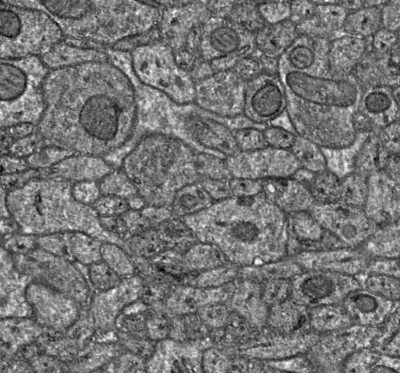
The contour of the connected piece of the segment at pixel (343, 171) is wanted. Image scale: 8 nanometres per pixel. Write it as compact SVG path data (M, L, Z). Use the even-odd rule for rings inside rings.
M356 131L355 139L348 147L331 148L319 146L326 159L327 170L334 173L340 181L354 173L356 171L356 157L372 133L378 133L378 131Z

